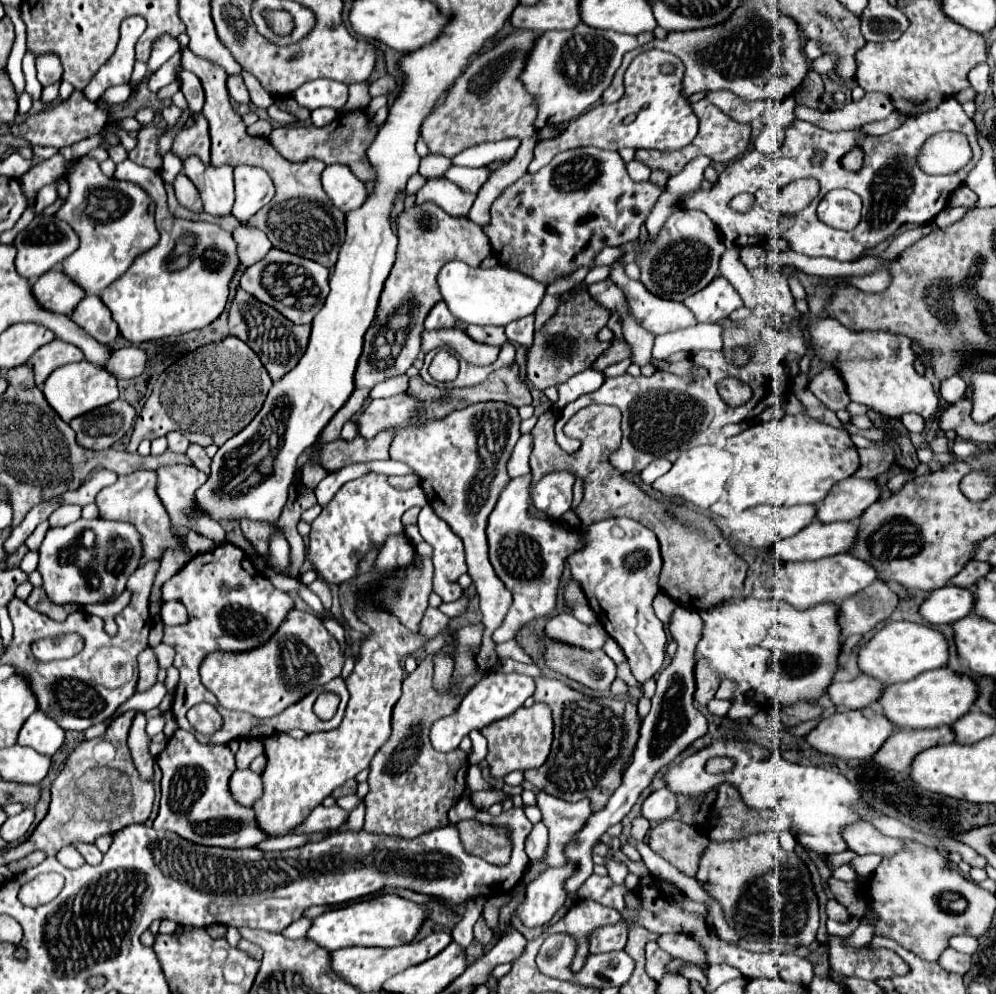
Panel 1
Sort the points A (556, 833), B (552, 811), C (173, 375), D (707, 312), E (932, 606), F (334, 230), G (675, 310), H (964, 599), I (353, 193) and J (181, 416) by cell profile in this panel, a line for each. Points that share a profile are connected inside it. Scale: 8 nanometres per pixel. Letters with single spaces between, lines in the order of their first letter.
A B
C J
D
E H
F
G
I

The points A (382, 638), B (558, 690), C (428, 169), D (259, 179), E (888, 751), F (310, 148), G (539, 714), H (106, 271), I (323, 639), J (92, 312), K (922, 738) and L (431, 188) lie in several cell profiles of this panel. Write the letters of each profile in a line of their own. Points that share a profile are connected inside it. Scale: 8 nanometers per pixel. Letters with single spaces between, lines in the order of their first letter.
A
B
C
D
E K
F
G
H
I
J
L

